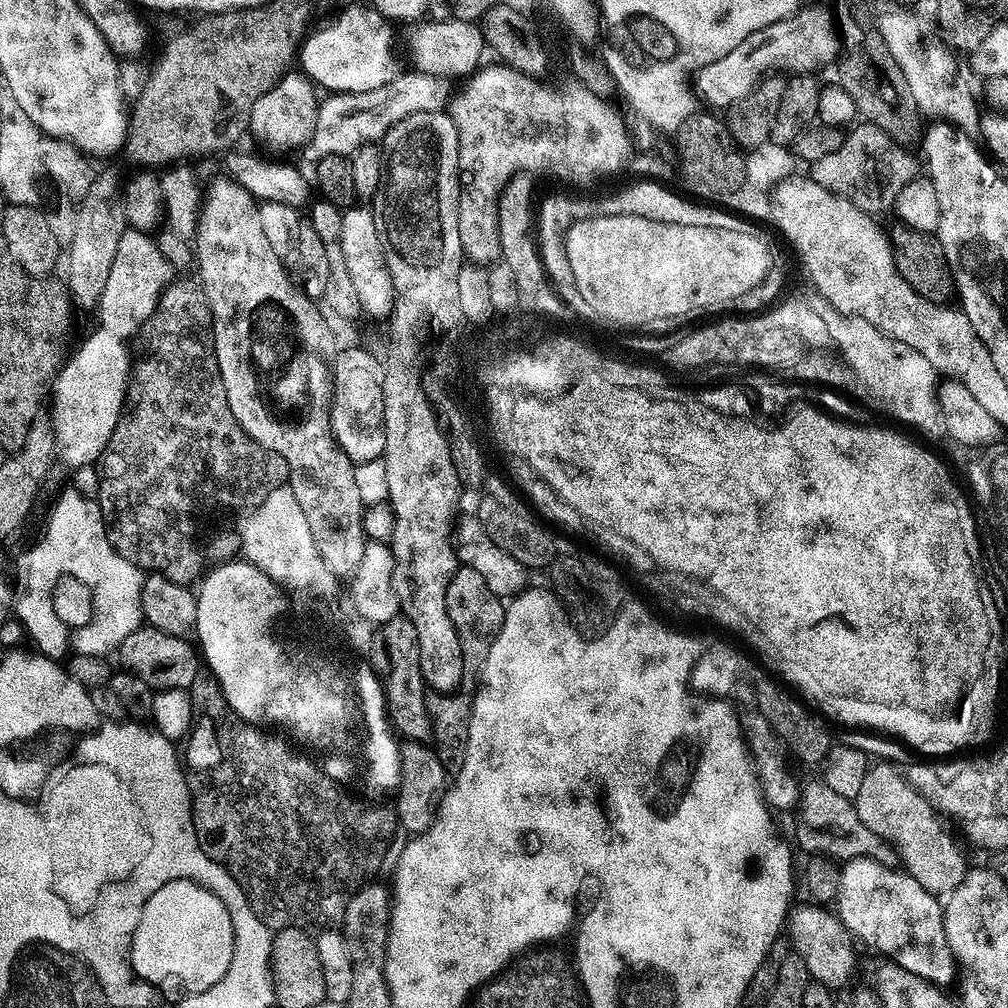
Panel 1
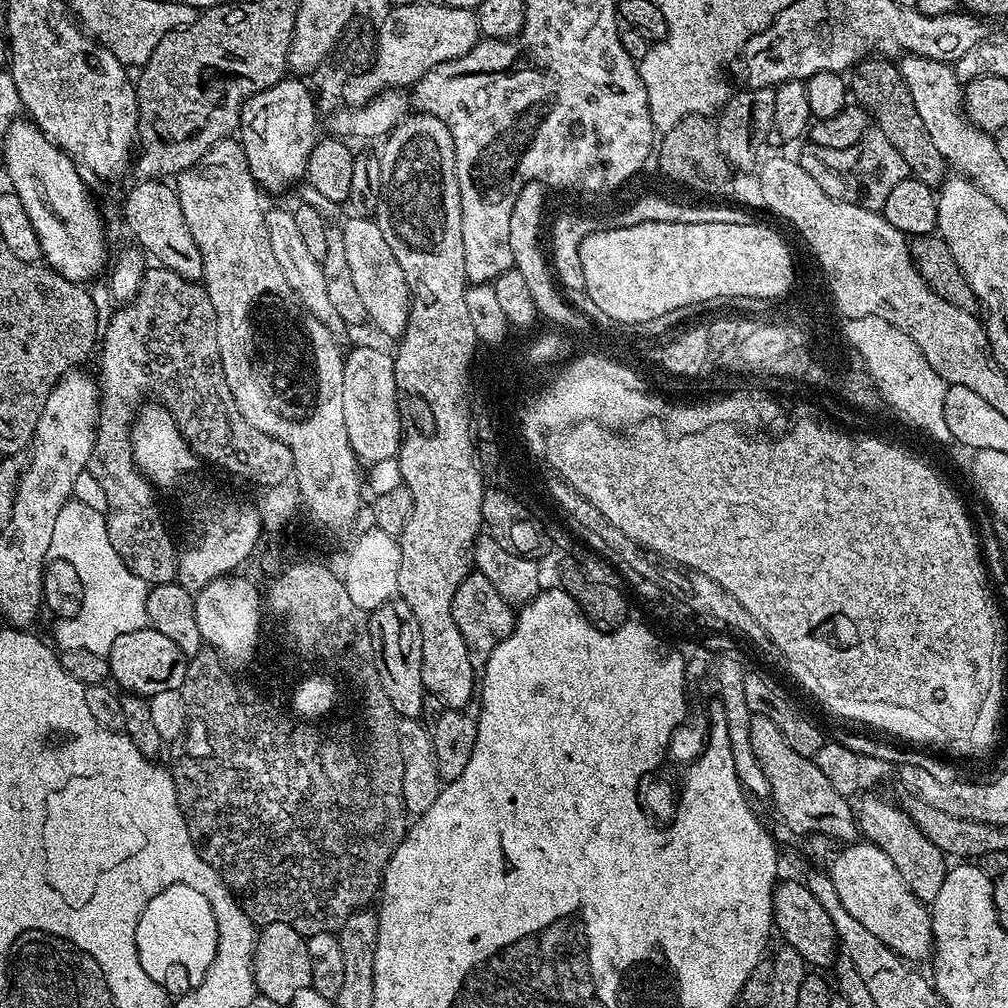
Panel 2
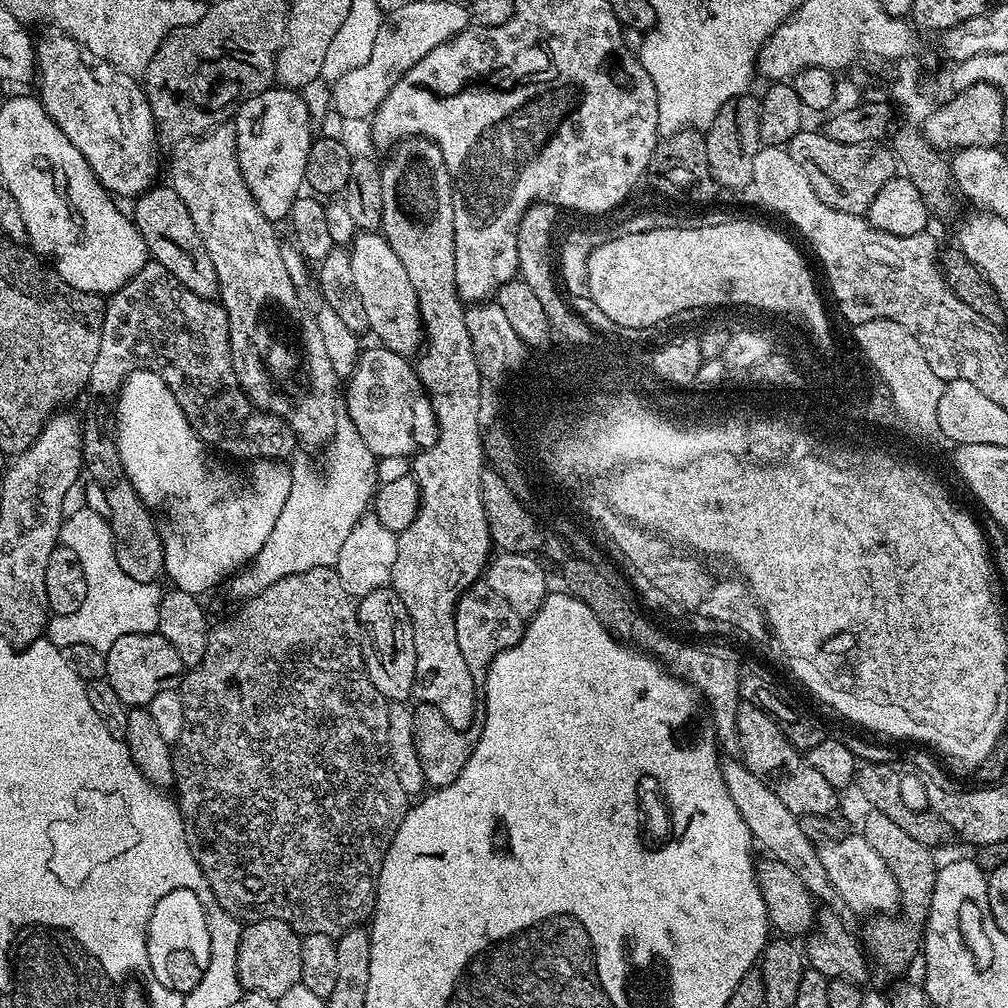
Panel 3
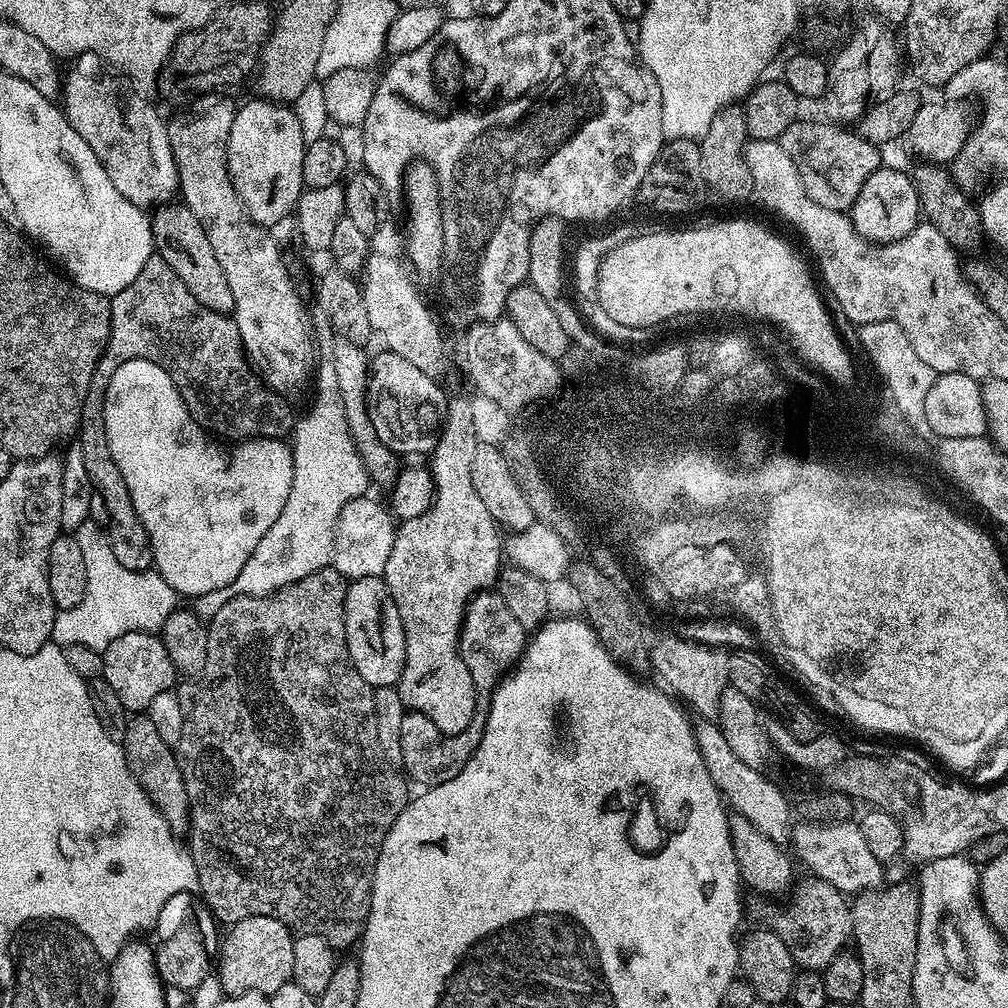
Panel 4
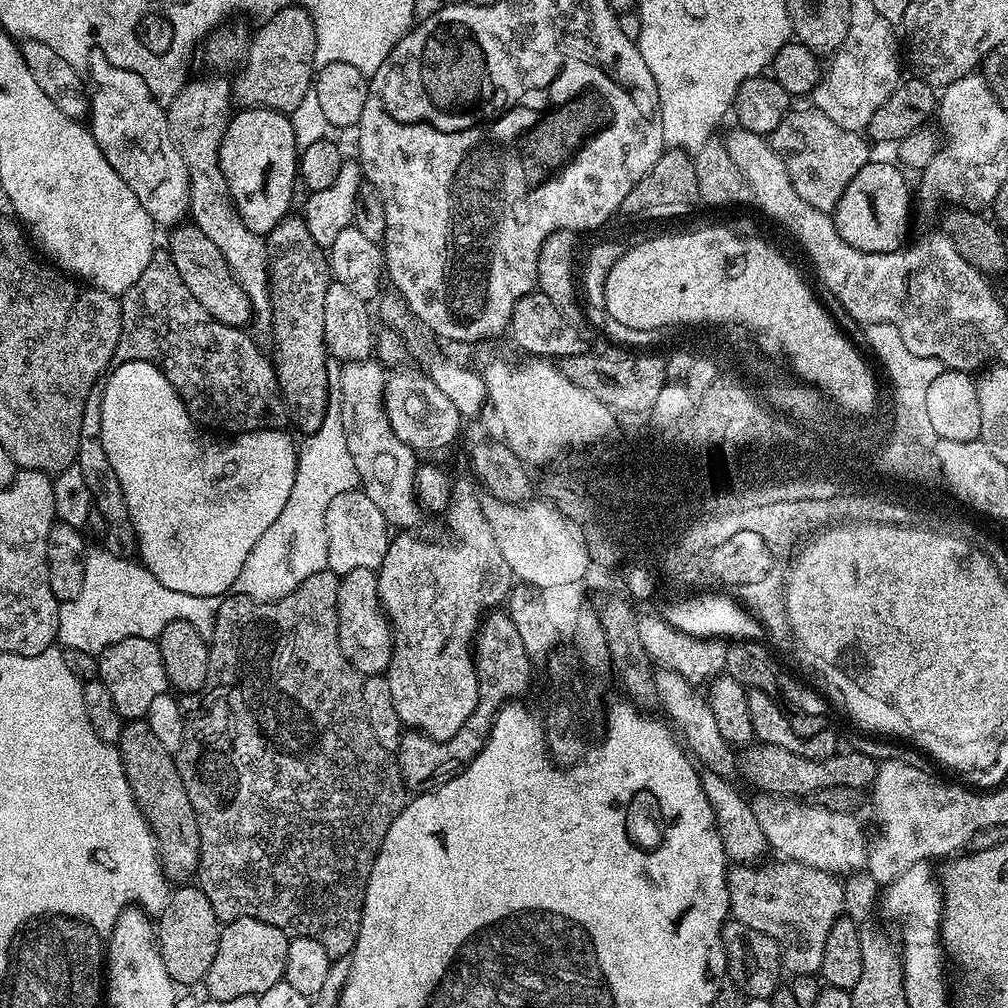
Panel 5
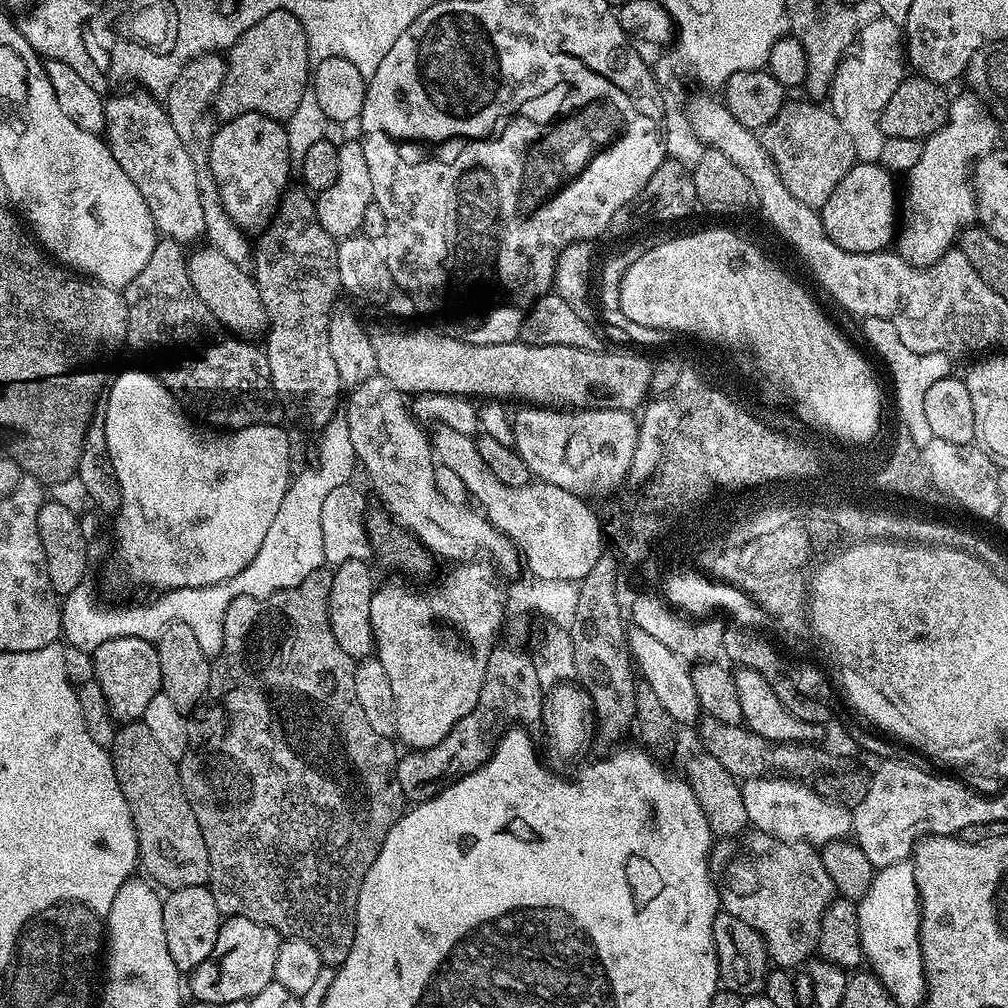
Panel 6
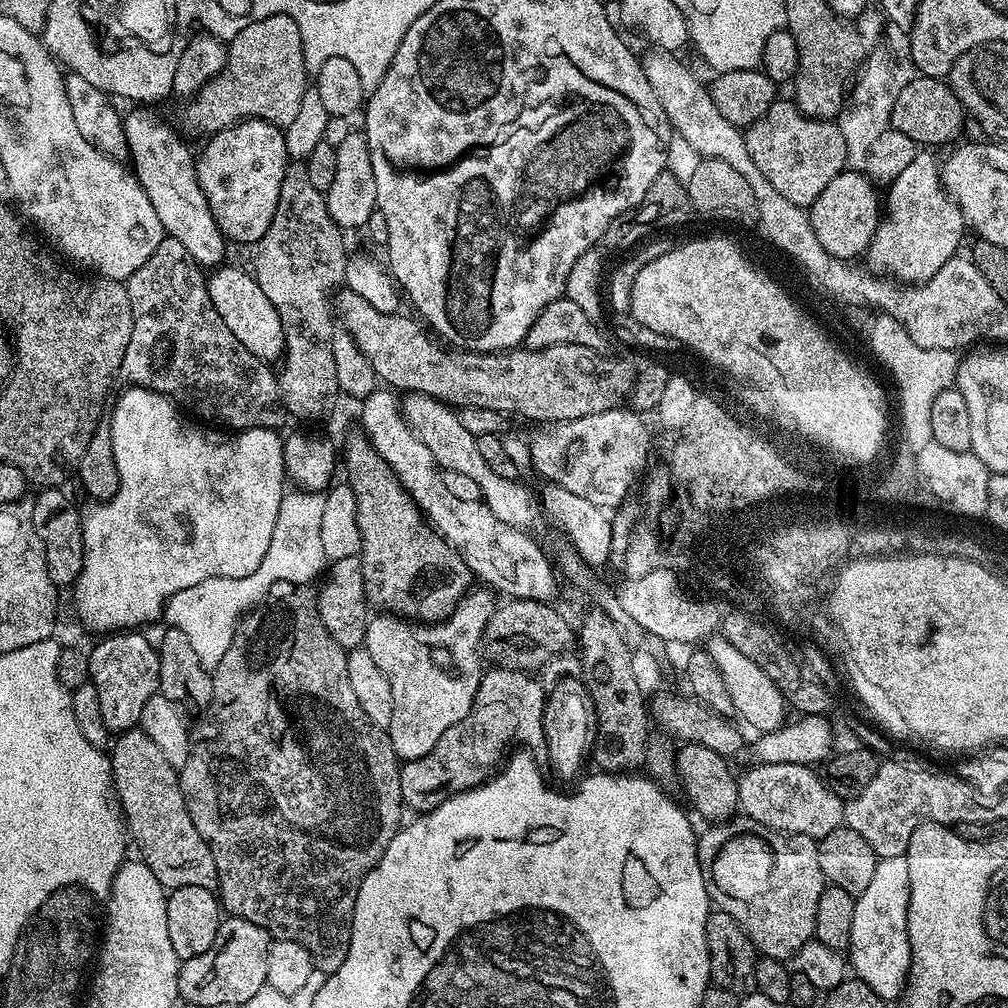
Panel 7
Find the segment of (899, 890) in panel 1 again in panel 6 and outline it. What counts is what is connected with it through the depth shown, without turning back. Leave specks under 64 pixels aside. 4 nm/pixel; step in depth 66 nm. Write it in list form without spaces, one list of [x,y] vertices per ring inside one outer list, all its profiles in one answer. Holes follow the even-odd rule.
[[[759,776],[740,785],[742,806],[746,806],[749,825],[779,840],[813,846],[843,840],[852,831],[852,813],[840,804],[820,797],[812,786],[783,776]]]

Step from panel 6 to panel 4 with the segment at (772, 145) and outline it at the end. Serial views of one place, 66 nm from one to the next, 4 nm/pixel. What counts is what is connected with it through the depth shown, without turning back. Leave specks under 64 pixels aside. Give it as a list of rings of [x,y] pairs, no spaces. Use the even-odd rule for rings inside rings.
[[[798,118],[779,138],[782,150],[786,150],[786,154],[790,154],[790,162],[794,162],[794,166],[798,166],[798,174],[802,186],[806,190],[806,194],[814,202],[818,202],[818,206],[822,206],[826,210],[834,210],[835,212],[847,213],[851,209],[853,202],[858,198],[858,194],[862,190],[862,186],[868,178],[876,170],[881,168],[882,160],[880,160],[881,149],[869,142],[866,138],[862,138],[855,131],[847,132],[847,127],[837,126],[832,122],[820,120],[804,120]]]

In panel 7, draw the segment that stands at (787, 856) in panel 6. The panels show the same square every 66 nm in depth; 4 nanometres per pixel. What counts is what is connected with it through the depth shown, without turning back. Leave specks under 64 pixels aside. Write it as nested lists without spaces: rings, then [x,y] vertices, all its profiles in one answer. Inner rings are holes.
[[[737,814],[730,820],[721,820],[699,833],[696,853],[702,870],[708,899],[723,915],[734,918],[750,938],[761,957],[788,962],[800,948],[816,935],[818,898],[822,898],[826,881],[822,865],[818,863],[817,841],[811,836],[793,836],[775,832],[772,828],[754,822],[754,818]]]

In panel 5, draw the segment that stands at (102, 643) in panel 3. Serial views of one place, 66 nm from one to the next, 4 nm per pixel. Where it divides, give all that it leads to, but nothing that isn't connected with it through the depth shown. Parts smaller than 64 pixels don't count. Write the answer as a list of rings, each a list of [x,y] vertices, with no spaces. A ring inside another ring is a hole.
[[[103,546],[94,548],[85,555],[86,578],[82,592],[76,598],[60,603],[58,640],[64,648],[99,654],[114,642],[122,642],[122,638],[156,640],[164,626],[176,620],[190,622],[198,634],[211,637],[220,605],[217,597],[171,590],[170,586],[163,586],[143,564],[110,554]]]

